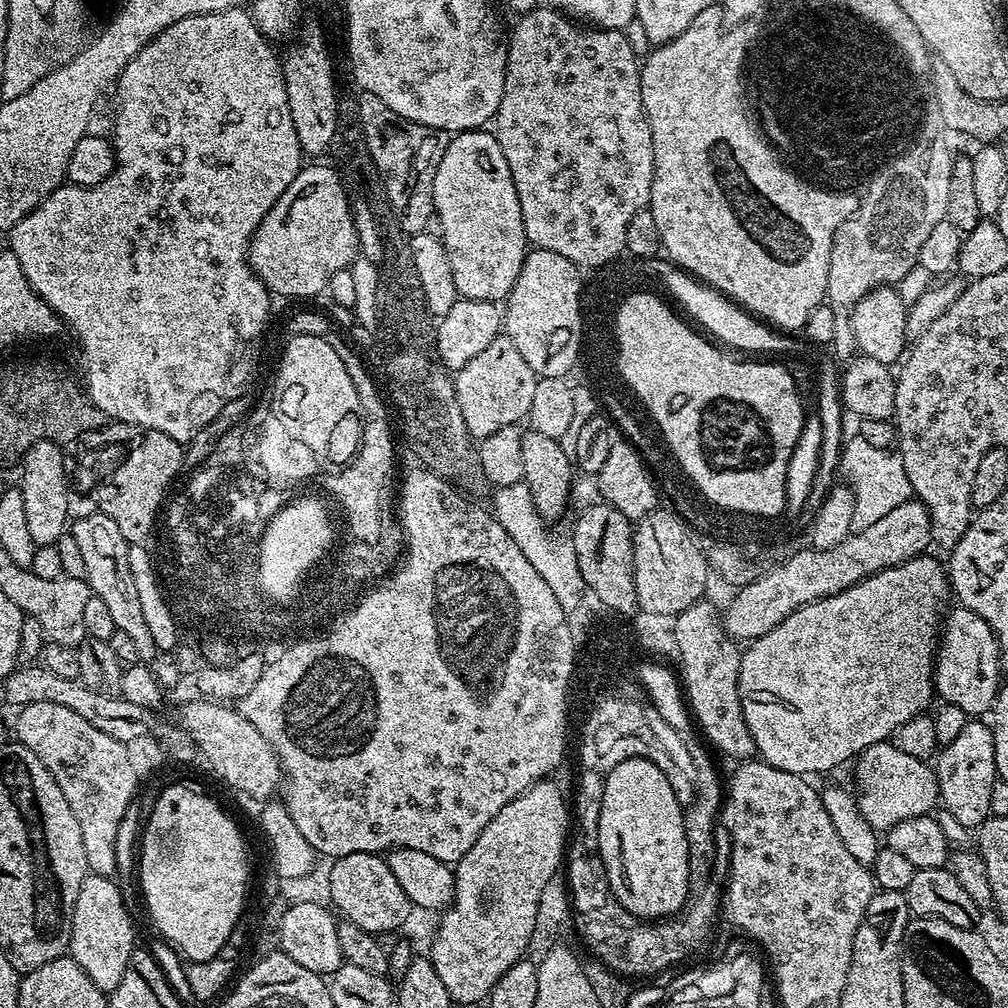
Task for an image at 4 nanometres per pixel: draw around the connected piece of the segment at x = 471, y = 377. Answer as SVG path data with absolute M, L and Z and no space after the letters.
M501 334L494 338L486 350L480 351L471 362L466 362L466 366L454 372L456 397L462 409L462 418L466 421L466 430L481 441L502 430L502 426L519 425L530 410L537 379L536 372L530 370L526 358L518 354L518 346L514 346L508 335Z

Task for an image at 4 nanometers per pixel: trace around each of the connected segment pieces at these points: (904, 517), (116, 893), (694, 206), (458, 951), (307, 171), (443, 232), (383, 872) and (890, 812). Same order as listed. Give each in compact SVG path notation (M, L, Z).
M913 498L902 502L902 506L894 506L894 510L890 510L890 514L885 514L878 522L866 526L866 530L847 536L836 546L829 549L801 547L800 551L794 553L786 562L782 562L774 570L764 573L757 580L750 582L735 593L736 597L729 602L728 609L723 609L722 612L725 632L737 642L757 640L762 634L774 630L774 626L778 626L787 616L794 614L794 610L812 604L824 596L838 594L850 586L859 584L867 576L873 576L875 572L905 564L916 556L925 555L933 547L932 535L930 534L931 525L928 507L921 500Z
M89 875L78 890L78 902L72 911L72 937L68 952L78 966L106 994L111 994L126 974L126 962L130 962L136 944L136 928L132 916L124 905L124 896L115 879L106 876Z
M686 26L686 30L690 30L692 36L678 34L678 38L653 47L652 51L649 52L647 56L643 57L640 66L642 106L644 107L646 118L650 122L650 134L654 142L654 166L656 167L654 170L654 178L652 179L652 189L650 190L647 211L654 214L654 222L658 225L658 234L660 235L660 246L663 255L667 257L675 267L691 274L695 279L707 284L709 288L714 288L716 291L721 292L721 294L727 296L728 299L736 301L741 308L751 312L753 316L767 322L769 325L775 326L780 330L792 330L788 328L796 328L796 330L803 329L806 318L810 318L810 313L812 313L819 304L825 303L828 294L828 275L830 274L830 250L834 242L834 234L838 230L838 226L842 226L842 222L846 222L846 218L850 218L850 214L854 214L854 210L852 209L852 196L824 196L824 192L812 192L812 188L804 188L804 184L796 184L796 180L792 180L792 176L788 176L788 172L782 171L780 164L776 164L776 160L772 160L772 156L768 156L768 148L764 148L764 144L760 144L760 140L756 140L756 135L752 133L752 128L748 128L748 124L744 124L744 116L740 116L740 103L736 101L736 68L740 68L740 58L736 58L736 60L732 60L732 58L730 58L730 60L716 60L716 56L710 58L710 56L708 56L710 52L700 50L700 44L704 44L704 42L702 42L702 36L700 36L694 28L691 28L691 26Z
M545 778L532 784L518 798L514 798L514 802L510 802L506 806L502 806L502 810L498 810L498 814L494 814L494 818L490 818L490 822L486 826L486 830L482 830L482 834L478 834L478 842L474 842L474 846L470 846L470 850L466 850L466 854L454 866L454 875L456 885L454 886L454 894L452 895L452 903L443 909L440 925L436 928L436 937L432 940L432 952L430 951L430 959L434 970L438 970L438 978L442 978L442 986L446 986L446 990L450 994L450 998L457 1005L460 1004L476 1004L487 1001L488 996L492 993L493 986L498 982L498 978L502 978L502 974L506 974L506 970L510 970L510 966L514 966L519 960L525 959L528 944L531 936L534 934L538 920L538 902L541 897L542 890L545 889L546 882L559 873L562 868L562 861L566 856L566 845L570 839L570 808L564 805L564 796L560 793L560 788L555 784L555 779Z
M312 162L301 167L299 174L286 186L286 194L270 206L266 218L258 226L248 247L248 265L260 281L267 286L269 293L280 296L316 296L328 287L330 278L338 270L349 267L358 256L359 238L355 232L350 195L344 189L340 176L328 164Z
M469 130L466 132L458 132L449 139L446 150L442 154L442 162L438 162L438 170L434 174L432 206L438 224L440 220L440 229L438 229L438 232L444 241L446 258L450 258L450 270L454 270L454 286L456 287L457 297L466 300L507 301L510 290L518 278L518 270L522 268L522 262L530 251L530 245L526 238L526 230L522 224L522 206L518 206L518 194L514 190L514 178L510 178L510 166L506 166L506 154L502 154L502 146L498 143L495 135L493 135L491 131Z
M355 852L336 857L330 877L330 898L331 907L345 921L373 934L403 929L410 911L408 895L403 892L402 886L398 886L394 874L390 874L387 859L375 852Z
M891 741L875 743L861 752L855 761L854 791L862 816L873 831L886 832L906 818L931 813L939 801L939 788L933 767L927 762L903 753Z

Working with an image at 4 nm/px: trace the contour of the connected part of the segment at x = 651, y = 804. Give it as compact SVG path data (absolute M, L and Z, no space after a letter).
M628 756L604 776L602 814L598 818L598 860L606 870L613 896L633 918L644 922L671 918L685 907L689 899L684 813L682 801L675 797L666 774L650 760Z

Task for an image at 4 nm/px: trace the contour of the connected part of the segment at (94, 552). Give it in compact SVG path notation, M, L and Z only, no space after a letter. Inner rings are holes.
M97 511L90 518L82 518L71 525L70 534L82 550L82 562L86 562L86 579L92 594L102 598L110 615L114 617L117 633L125 636L142 655L151 657L157 651L155 642L150 638L150 629L142 615L142 602L138 599L138 590L134 587L134 574L130 574L129 545L122 538L118 526L106 514Z

